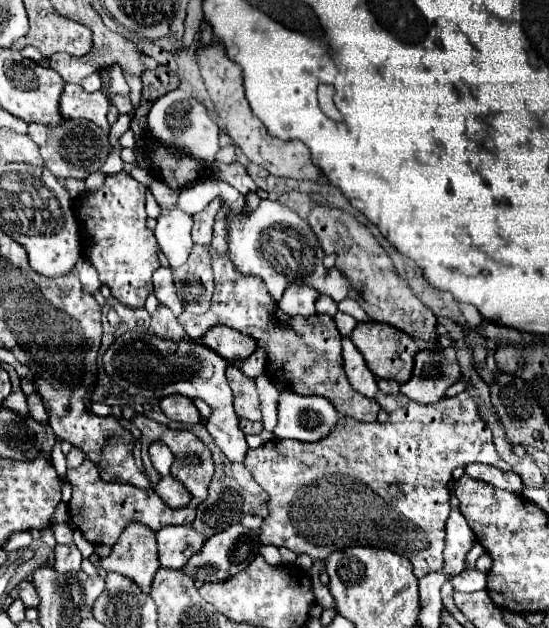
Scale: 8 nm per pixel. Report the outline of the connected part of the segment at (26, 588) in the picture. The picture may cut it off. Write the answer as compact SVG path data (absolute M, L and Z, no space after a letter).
M22 583L20 585L20 599L26 601L26 605L30 605L30 607L38 607L38 603L40 603L40 597L38 597L32 583Z

